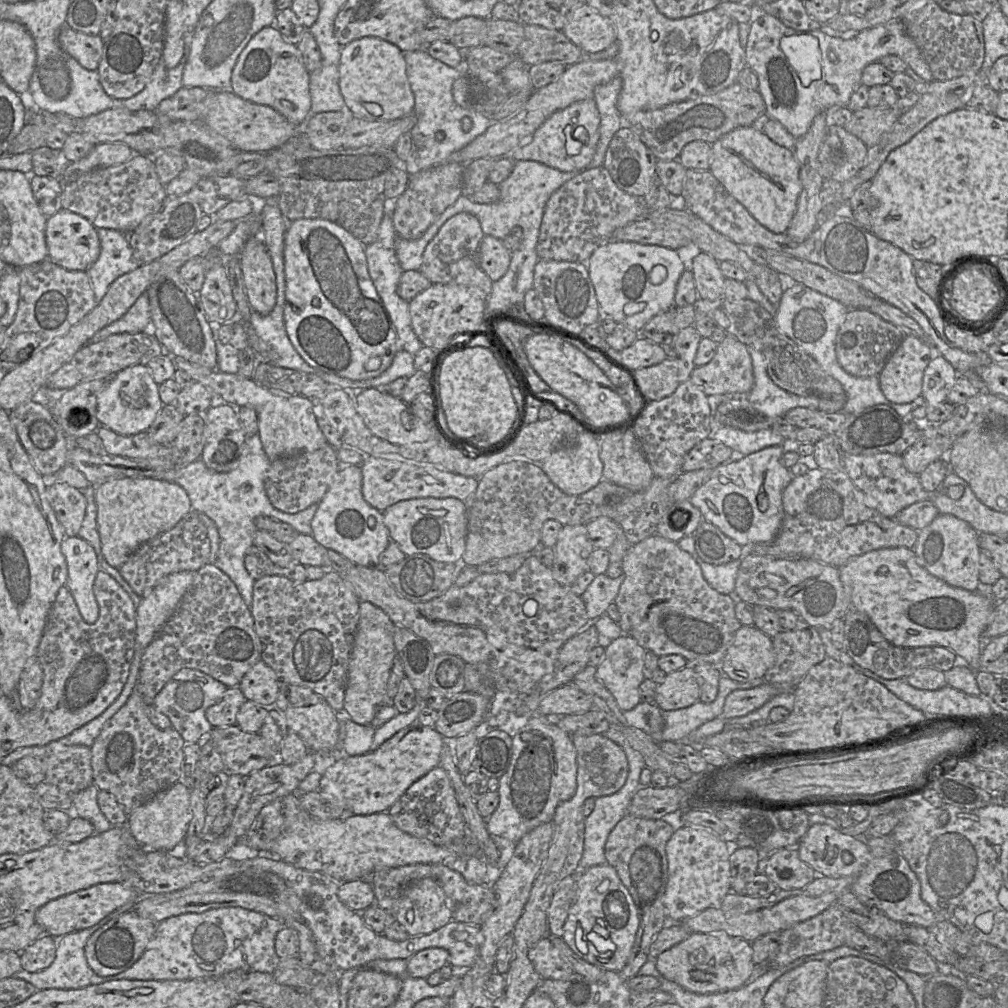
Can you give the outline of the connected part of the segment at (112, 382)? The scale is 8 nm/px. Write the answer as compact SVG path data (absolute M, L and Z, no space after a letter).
M133 365L111 376L97 397L96 419L105 427L122 436L147 431L163 407L158 384L153 380L147 365Z

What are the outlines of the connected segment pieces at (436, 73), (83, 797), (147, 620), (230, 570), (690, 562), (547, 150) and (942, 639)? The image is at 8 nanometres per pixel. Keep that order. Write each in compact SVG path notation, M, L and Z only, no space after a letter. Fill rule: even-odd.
M425 49L403 52L406 62L406 74L415 99L413 113L417 122L410 131L412 142L410 153L403 163L404 170L411 177L420 171L448 161L449 156L469 144L477 136L481 135L492 124L492 120L486 117L475 107L463 108L453 98L452 86L463 74L461 68L450 67L443 62L431 57ZM468 117L472 121L472 127L464 132L461 127L461 119ZM443 132L442 141L436 139L436 133Z
M92 783L86 789L69 794L73 803L72 816L80 817L91 822L95 833L102 833L109 830L112 824L100 811L97 803L99 789Z
M182 571L164 577L142 597L136 608L135 650L145 650L178 608L197 571Z
M257 433L246 438L242 446L242 452L240 454L238 464L233 470L228 472L212 471L205 465L200 457L187 466L175 467L168 471L160 472L160 476L153 478L172 482L181 486L189 497L191 509L197 514L203 514L213 521L218 530L220 538L219 550L216 555L214 566L220 569L231 579L241 595L245 605L249 607L249 609L252 605L252 588L255 581L249 576L245 569L244 555L248 548L254 546L254 536L256 530L258 530L255 526L256 517L268 516L282 523L290 525L298 534L311 535L311 520L315 511L317 510L317 505L311 505L307 509L296 514L287 514L275 509L271 505L264 489L264 475L268 469L269 463L270 460L264 453L260 437Z
M659 534L631 545L622 560L624 581L622 582L615 604L620 613L619 626L623 635L633 637L646 651L658 657L678 654L689 663L710 663L719 666L735 633L742 626L735 614L736 598L724 595L713 589L705 580L702 570L695 559L678 546Z
M593 98L577 101L550 115L523 145L507 157L530 160L563 171L579 173L588 168L599 141L600 116Z
M905 546L880 548L856 556L839 567L839 577L848 594L850 605L866 613L893 645L943 646L964 657L974 671L980 670L983 632L991 621L996 605L991 597L991 586L984 586L980 582L978 591L950 586L922 567L917 562L914 549Z

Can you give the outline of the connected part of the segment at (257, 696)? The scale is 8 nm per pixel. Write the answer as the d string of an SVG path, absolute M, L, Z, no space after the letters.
M259 660L243 676L238 688L246 700L272 707L278 696L279 685L275 672Z

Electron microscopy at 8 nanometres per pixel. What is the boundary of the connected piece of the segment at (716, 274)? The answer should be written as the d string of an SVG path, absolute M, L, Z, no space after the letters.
M701 251L692 261L692 272L698 298L714 301L723 297L726 278L717 260Z

